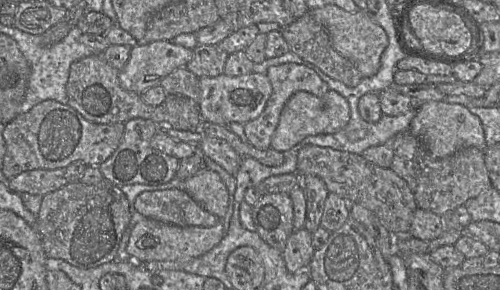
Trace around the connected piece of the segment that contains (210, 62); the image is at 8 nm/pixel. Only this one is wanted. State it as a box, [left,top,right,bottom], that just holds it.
[185,44,229,77]

